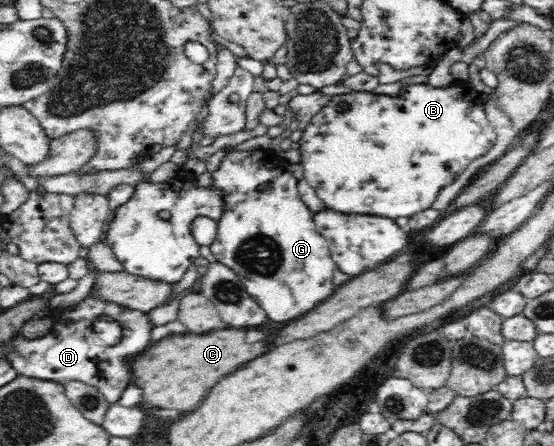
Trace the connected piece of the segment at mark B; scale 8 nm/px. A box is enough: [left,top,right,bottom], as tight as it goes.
[298,80,497,219]

